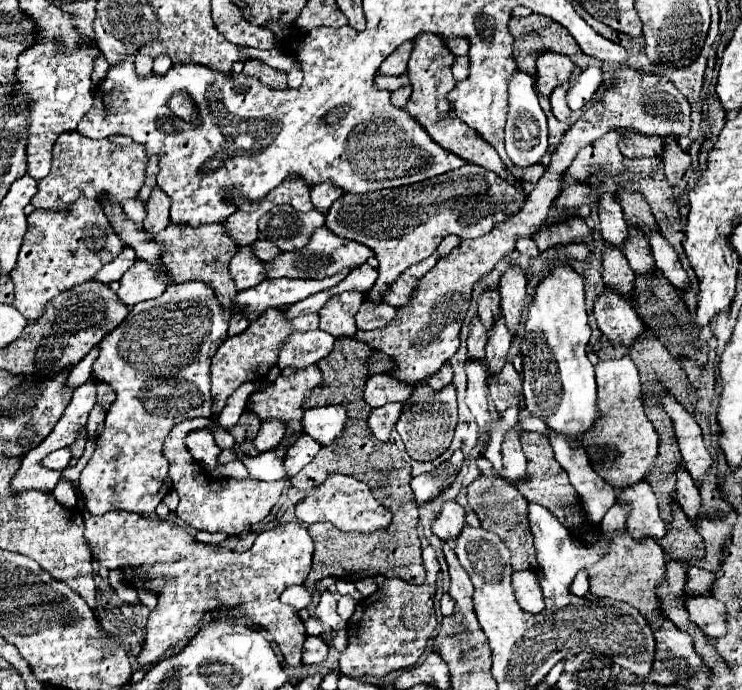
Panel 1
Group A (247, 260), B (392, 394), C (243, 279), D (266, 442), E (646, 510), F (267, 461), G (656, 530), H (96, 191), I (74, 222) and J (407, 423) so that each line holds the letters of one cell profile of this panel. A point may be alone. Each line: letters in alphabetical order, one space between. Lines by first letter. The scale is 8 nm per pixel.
A C
B
D
E G
F
H
I
J

